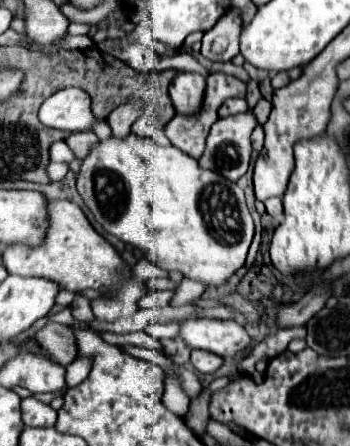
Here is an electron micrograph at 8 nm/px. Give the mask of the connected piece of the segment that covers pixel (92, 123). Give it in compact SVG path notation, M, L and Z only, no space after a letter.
M78 88L58 90L40 106L38 114L48 128L68 132L92 130L100 140L110 136L110 126L92 114L90 96Z

